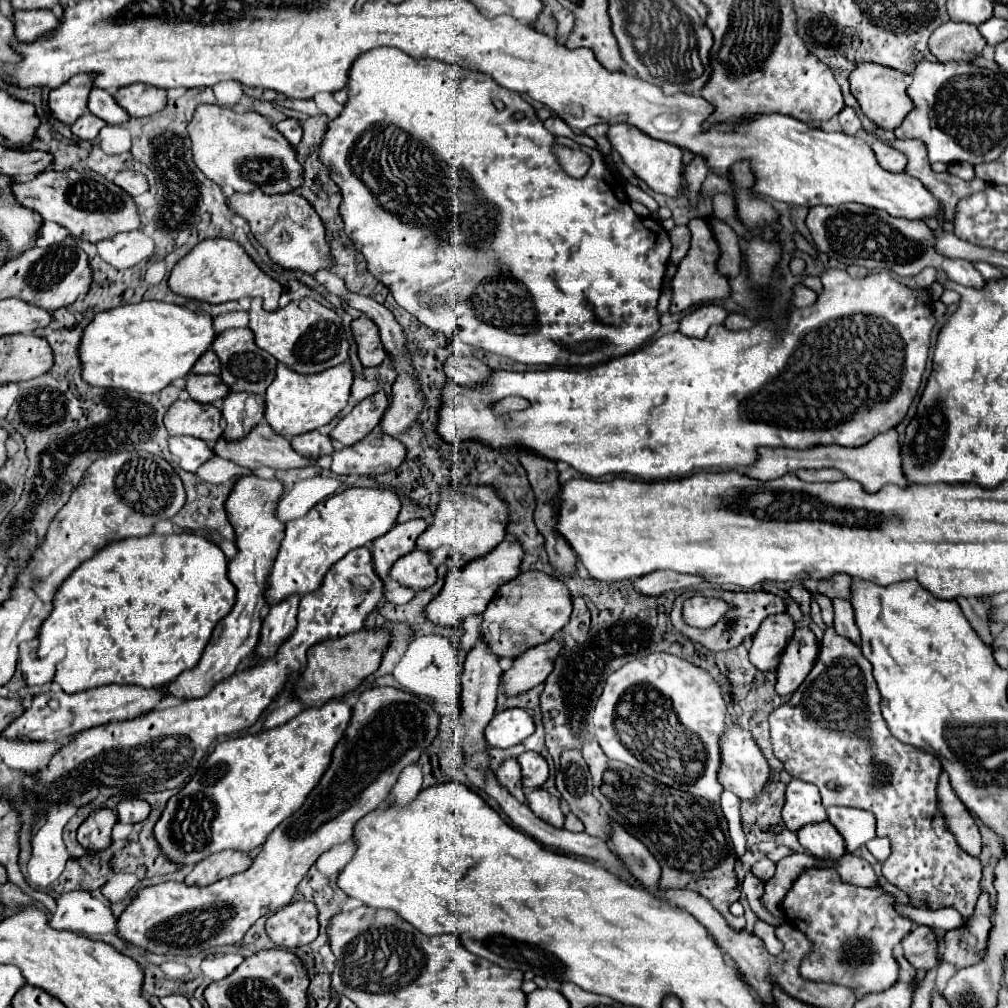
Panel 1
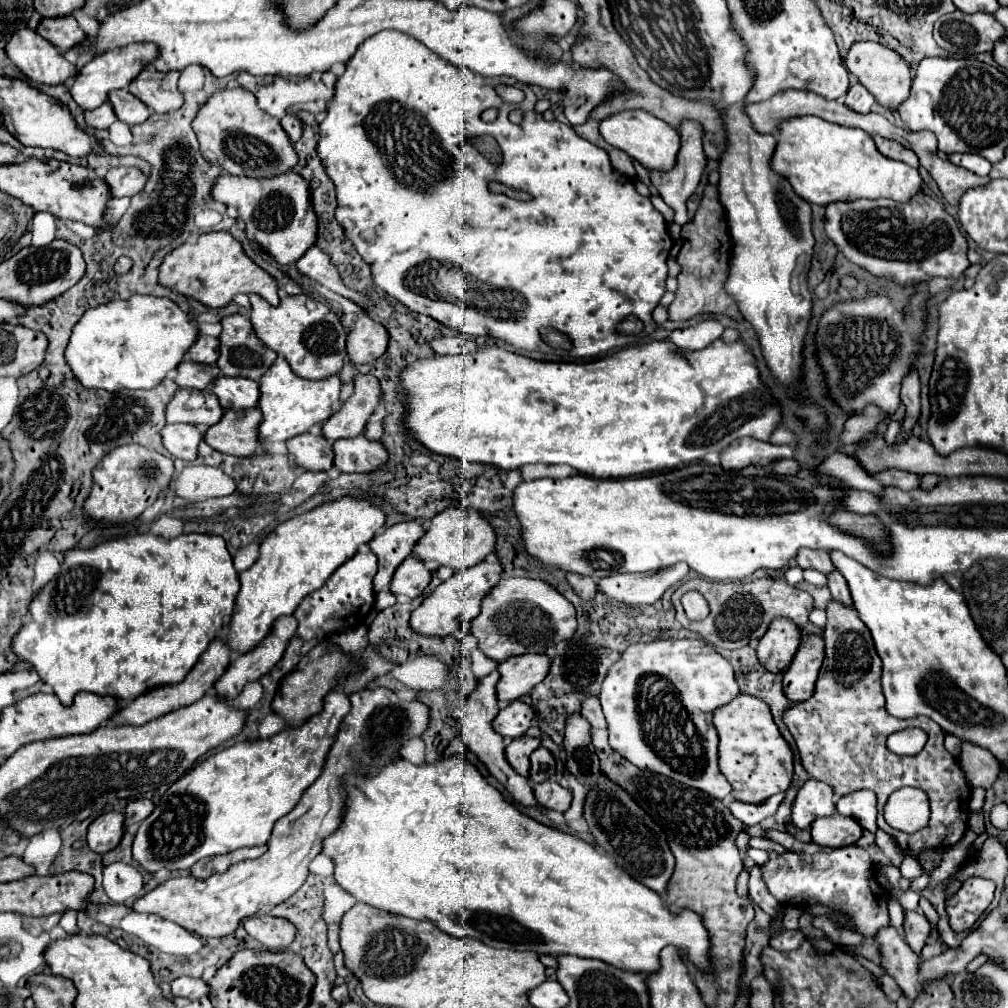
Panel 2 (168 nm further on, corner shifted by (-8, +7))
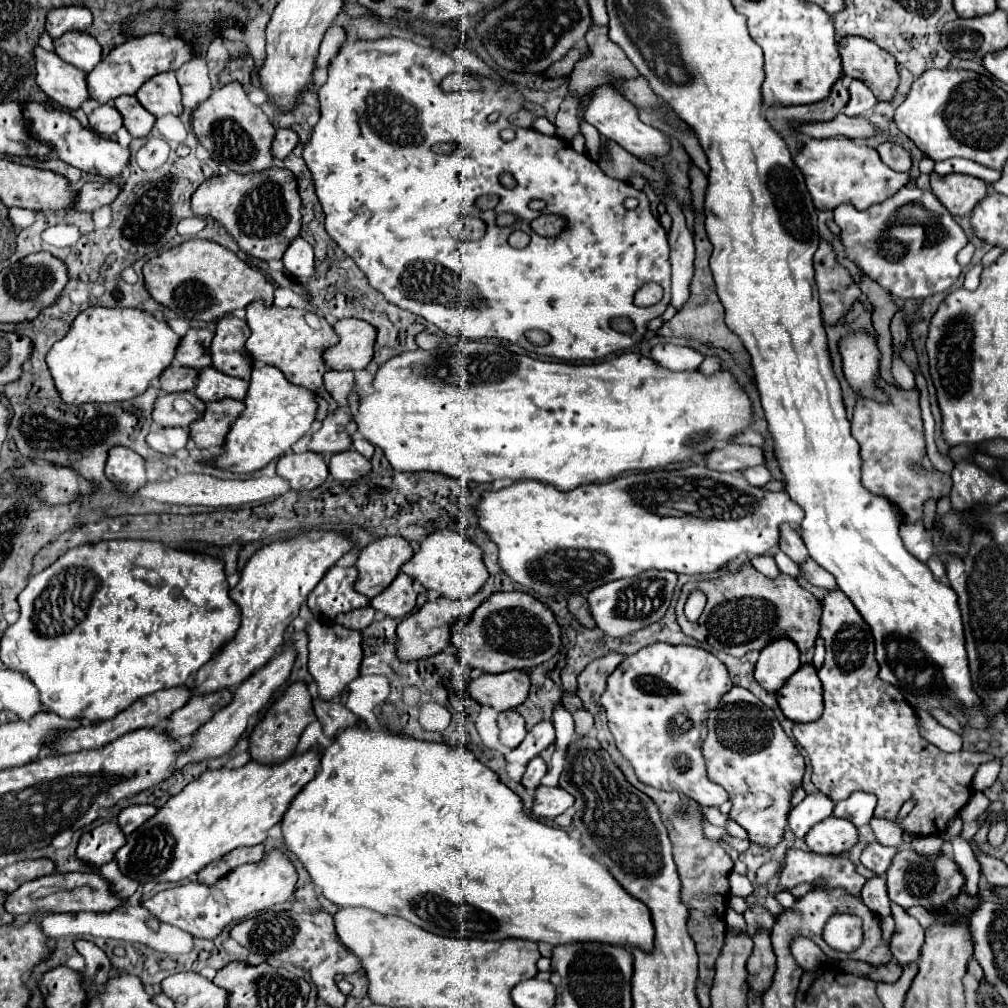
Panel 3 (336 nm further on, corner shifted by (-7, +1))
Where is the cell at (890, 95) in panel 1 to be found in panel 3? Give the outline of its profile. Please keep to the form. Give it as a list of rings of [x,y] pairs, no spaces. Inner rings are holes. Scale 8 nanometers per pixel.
[[[847,36],[839,42],[843,72],[873,90],[879,102],[891,102],[899,86],[899,70],[893,54],[867,38]]]

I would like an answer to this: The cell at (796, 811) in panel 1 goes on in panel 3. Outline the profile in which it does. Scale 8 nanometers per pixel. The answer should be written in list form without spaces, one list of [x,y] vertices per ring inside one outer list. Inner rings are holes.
[[[821,792],[807,794],[805,800],[789,812],[787,822],[789,822],[791,832],[797,838],[803,838],[811,826],[815,826],[817,822],[821,822],[821,820],[831,816],[833,806],[835,804],[825,794],[821,794]]]

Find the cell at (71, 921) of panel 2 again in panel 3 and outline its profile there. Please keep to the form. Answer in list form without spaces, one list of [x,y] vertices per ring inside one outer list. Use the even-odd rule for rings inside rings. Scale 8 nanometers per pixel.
[[[83,938],[75,940],[75,948],[85,958],[85,970],[83,970],[85,978],[93,980],[97,986],[103,984],[109,978],[109,970],[111,970],[111,962],[105,956],[105,952],[97,948],[93,942]]]

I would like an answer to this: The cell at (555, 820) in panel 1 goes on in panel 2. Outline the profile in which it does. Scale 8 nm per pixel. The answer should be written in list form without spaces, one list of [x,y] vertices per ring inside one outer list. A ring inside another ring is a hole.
[[[546,780],[542,784],[534,784],[534,796],[540,806],[554,808],[558,812],[566,812],[572,802],[570,790],[560,786],[558,782],[552,782],[552,780]]]

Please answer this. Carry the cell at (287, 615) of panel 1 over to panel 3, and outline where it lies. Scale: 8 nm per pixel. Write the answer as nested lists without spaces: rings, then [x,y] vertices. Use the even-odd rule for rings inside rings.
[[[221,690],[221,694],[211,694],[209,698],[191,698],[183,708],[171,714],[167,730],[177,738],[185,738],[197,732],[205,722],[213,718],[217,710],[227,706],[231,700],[233,700],[231,690]]]

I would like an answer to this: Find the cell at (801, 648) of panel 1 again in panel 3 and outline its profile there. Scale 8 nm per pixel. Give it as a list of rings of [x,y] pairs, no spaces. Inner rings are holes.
[[[807,662],[799,668],[781,690],[777,690],[777,702],[783,714],[793,722],[813,722],[823,712],[823,690],[817,678],[817,668]]]

